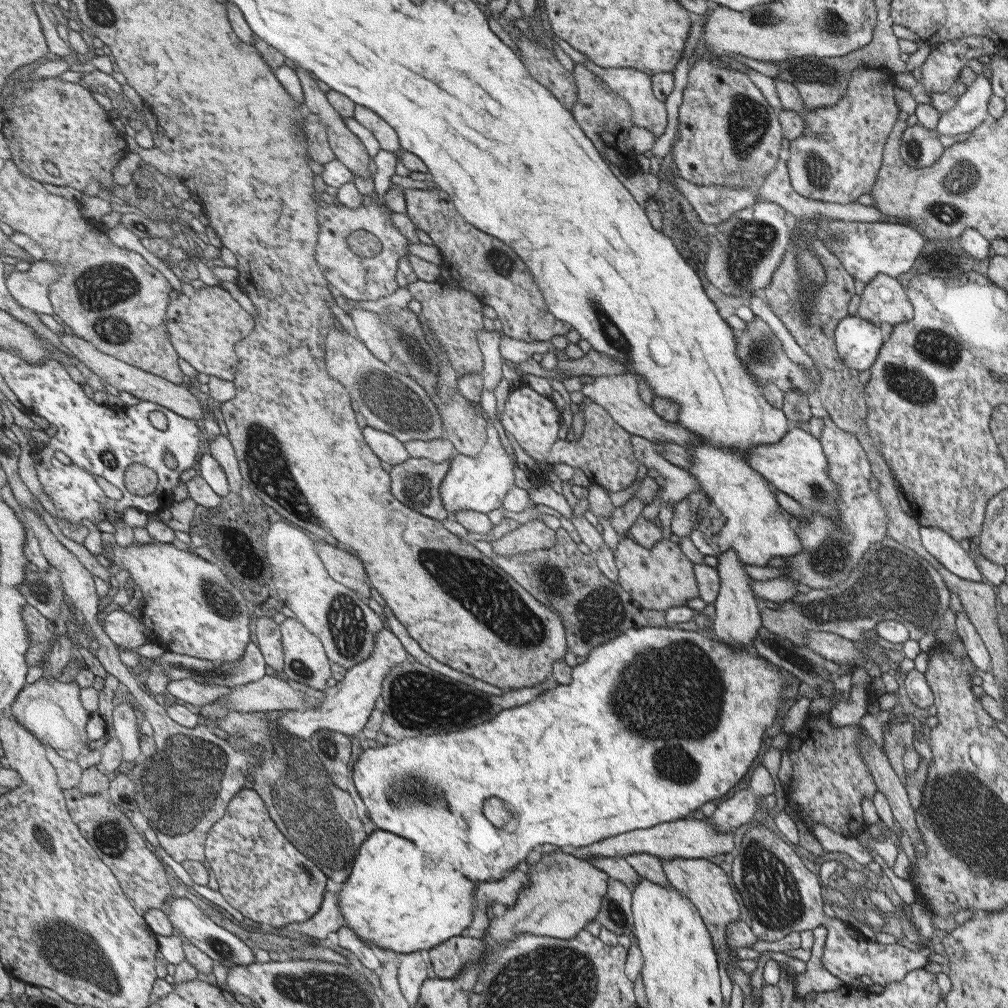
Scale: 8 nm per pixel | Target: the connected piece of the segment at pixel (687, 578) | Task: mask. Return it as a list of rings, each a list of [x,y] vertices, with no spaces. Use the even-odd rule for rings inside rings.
[[[629,536],[618,538],[613,562],[617,570],[617,584],[622,591],[641,607],[664,611],[671,607],[681,607],[686,601],[697,597],[697,588],[691,572],[691,562],[683,556],[683,551],[669,539],[659,539],[651,548],[643,547]]]

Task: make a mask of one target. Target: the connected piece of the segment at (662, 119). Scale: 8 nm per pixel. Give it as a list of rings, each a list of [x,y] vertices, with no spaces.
[[[553,32],[550,33],[550,38],[557,42],[560,49],[575,63],[585,66],[585,68],[593,73],[595,77],[598,77],[601,81],[605,81],[607,87],[615,92],[630,108],[630,122],[632,125],[645,128],[649,130],[653,137],[658,138],[661,133],[663,133],[666,127],[666,112],[664,104],[659,102],[651,92],[651,81],[649,80],[649,75],[644,72],[630,69],[630,68],[601,68],[597,64],[593,64],[591,60],[577,52],[574,48],[571,48],[567,42],[561,40]]]

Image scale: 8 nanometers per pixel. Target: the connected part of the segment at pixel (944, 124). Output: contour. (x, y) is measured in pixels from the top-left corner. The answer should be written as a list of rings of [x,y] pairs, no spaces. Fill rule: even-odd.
[[[979,73],[971,84],[962,88],[961,96],[955,95],[956,104],[952,110],[940,114],[933,128],[938,134],[955,136],[963,132],[971,132],[982,121],[988,121],[987,102],[992,91],[990,82]]]

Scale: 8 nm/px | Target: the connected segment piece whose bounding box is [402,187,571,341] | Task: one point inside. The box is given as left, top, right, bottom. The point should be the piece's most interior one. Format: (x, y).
(488, 268)

